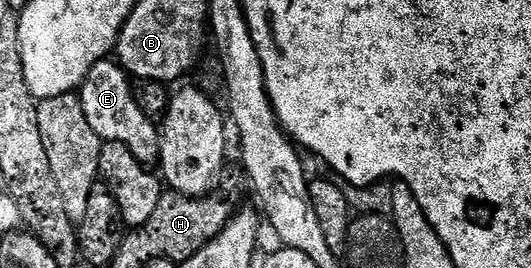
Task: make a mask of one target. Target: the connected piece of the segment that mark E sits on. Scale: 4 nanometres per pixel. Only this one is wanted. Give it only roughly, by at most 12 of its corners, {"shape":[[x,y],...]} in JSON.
{"shape":[[119,61],[94,64],[78,93],[101,140],[159,159],[161,131]]}

